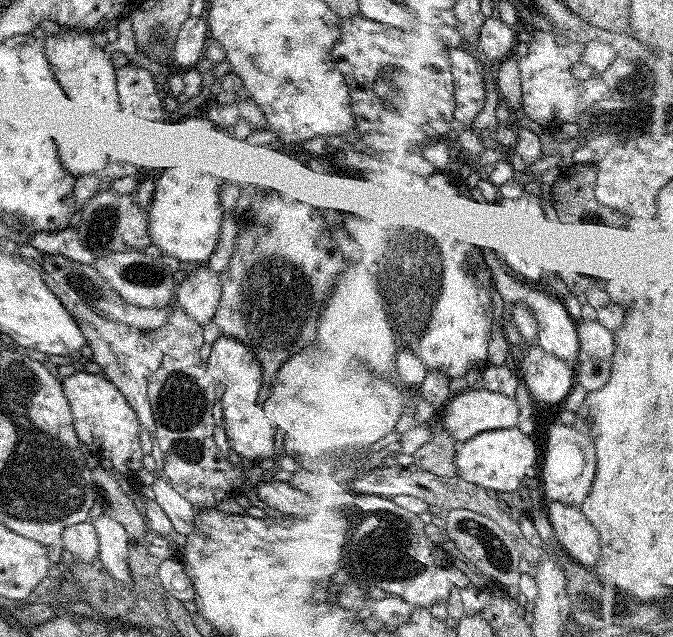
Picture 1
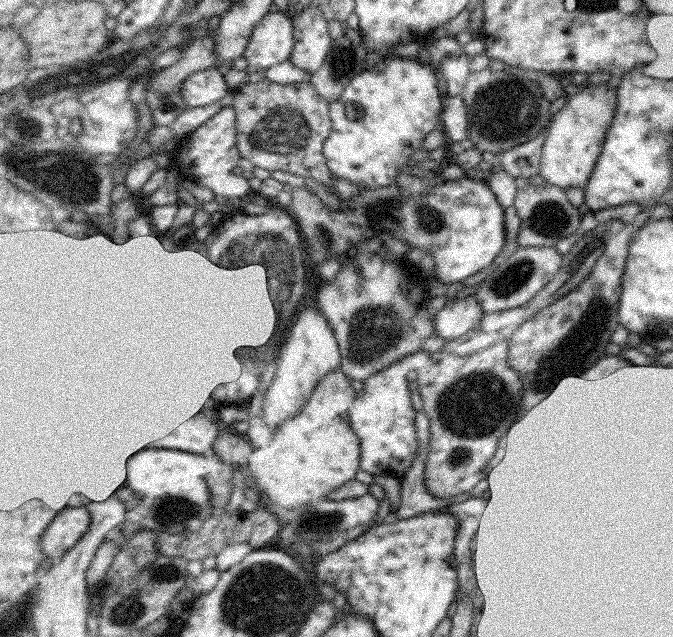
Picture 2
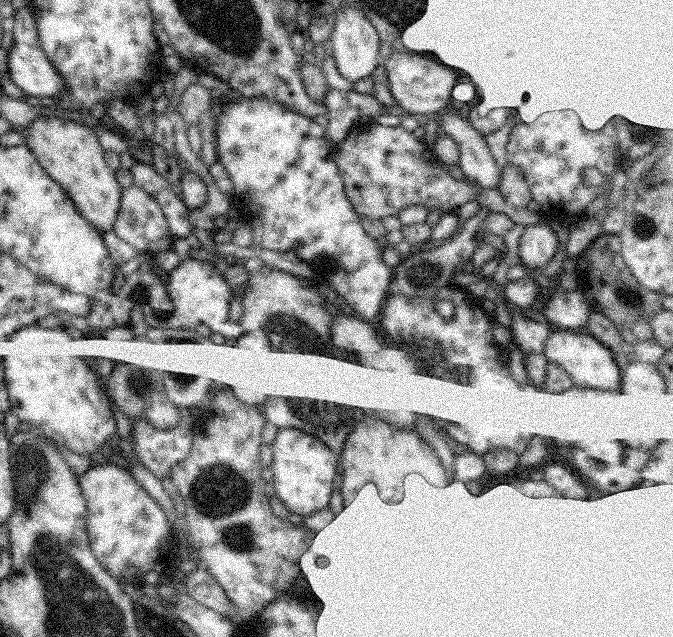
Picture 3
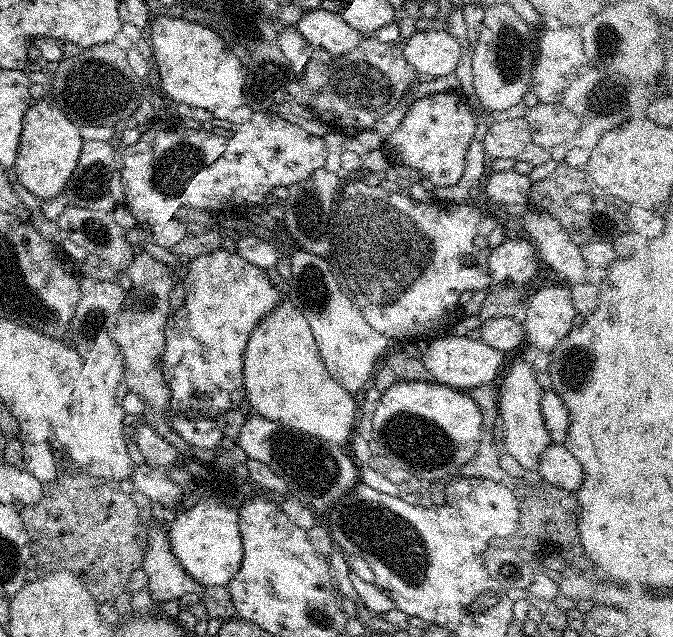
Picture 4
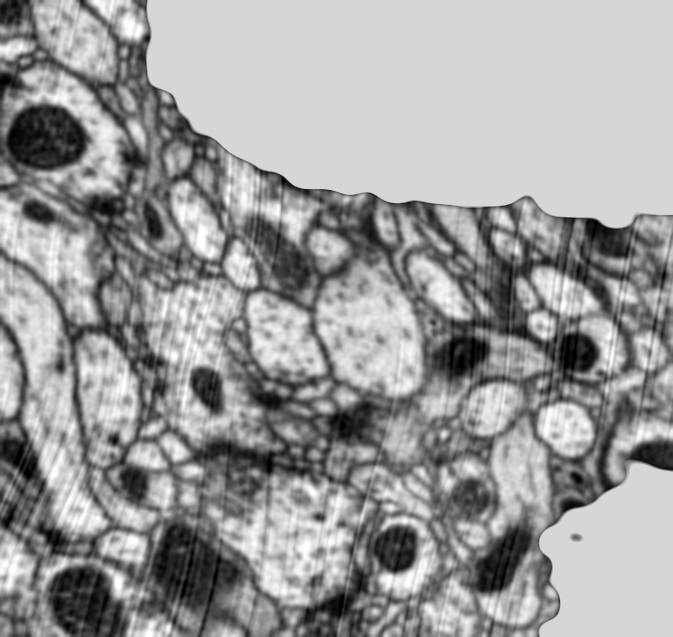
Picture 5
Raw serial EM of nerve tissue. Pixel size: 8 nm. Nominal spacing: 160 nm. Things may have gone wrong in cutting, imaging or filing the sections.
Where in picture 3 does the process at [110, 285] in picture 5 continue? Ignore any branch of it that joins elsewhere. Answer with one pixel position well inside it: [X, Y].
[136, 387]

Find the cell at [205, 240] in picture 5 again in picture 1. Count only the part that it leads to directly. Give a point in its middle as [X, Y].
[184, 209]

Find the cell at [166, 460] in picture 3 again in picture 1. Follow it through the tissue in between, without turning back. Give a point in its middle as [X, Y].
[126, 360]

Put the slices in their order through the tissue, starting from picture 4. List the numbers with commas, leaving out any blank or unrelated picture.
4, 2, 1, 3, 5

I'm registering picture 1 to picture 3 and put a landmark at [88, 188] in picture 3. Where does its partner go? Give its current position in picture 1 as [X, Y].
[83, 77]

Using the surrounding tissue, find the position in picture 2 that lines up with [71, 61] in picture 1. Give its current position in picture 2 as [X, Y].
[600, 98]

